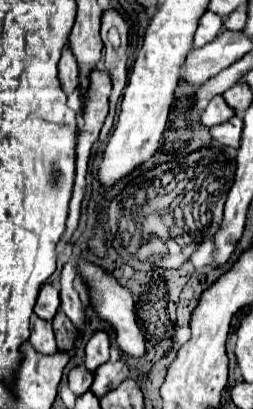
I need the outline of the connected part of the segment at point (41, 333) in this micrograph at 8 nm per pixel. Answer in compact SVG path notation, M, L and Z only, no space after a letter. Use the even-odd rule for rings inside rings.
M32 315L32 319L30 319L30 329L32 329L30 343L32 343L32 347L34 347L38 353L42 353L42 355L54 355L54 353L58 351L52 323L44 323L40 317Z

